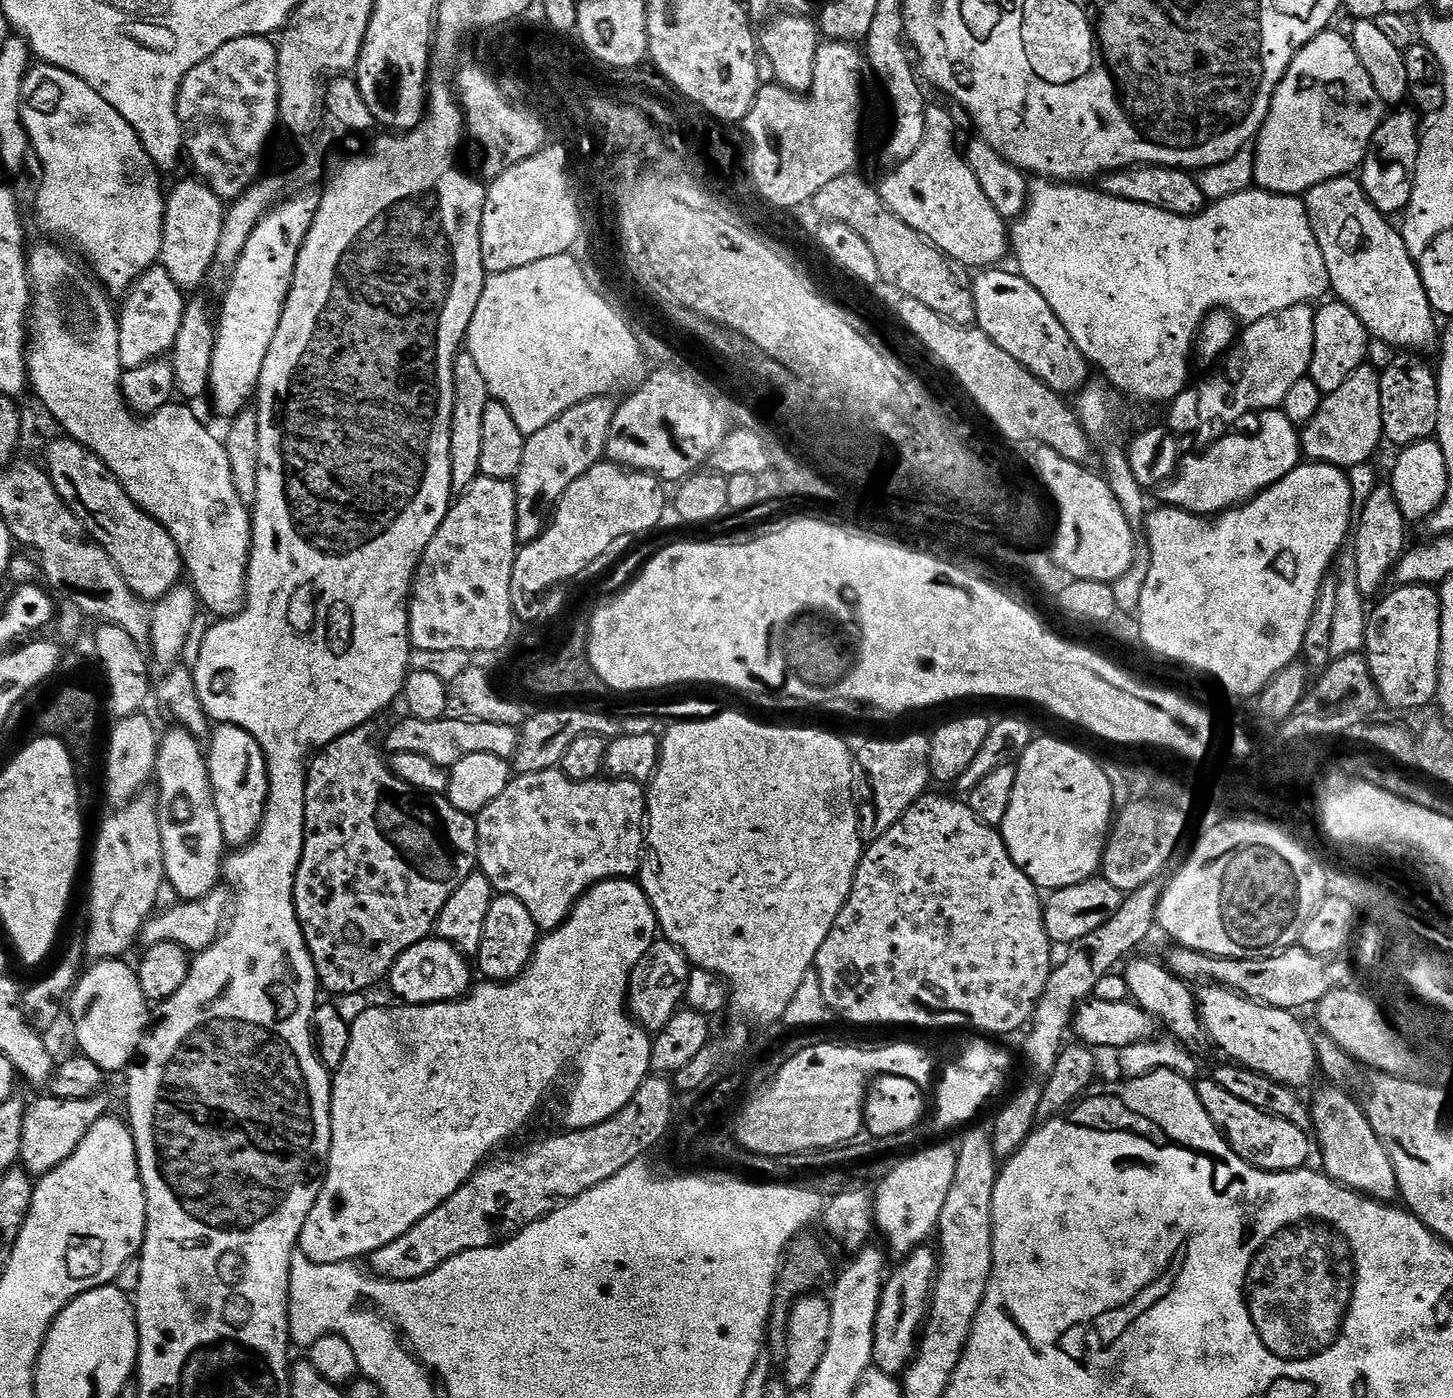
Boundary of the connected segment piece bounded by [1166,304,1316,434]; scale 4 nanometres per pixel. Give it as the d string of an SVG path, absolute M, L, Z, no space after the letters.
M1299 304L1290 310L1251 321L1245 327L1248 329L1239 333L1238 343L1230 352L1232 368L1240 372L1236 376L1236 385L1231 388L1220 380L1208 380L1197 392L1186 390L1171 401L1167 409L1167 427L1176 434L1200 432L1207 424L1216 424L1219 420L1232 424L1247 412L1260 414L1265 410L1279 409L1287 401L1290 390L1307 377L1314 354L1315 317L1312 304Z

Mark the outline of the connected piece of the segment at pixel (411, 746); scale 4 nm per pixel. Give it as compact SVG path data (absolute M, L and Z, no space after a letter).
M408 716L403 718L392 729L386 732L386 748L389 753L422 754L422 758L430 758L434 766L450 770L462 758L470 754L494 754L494 758L515 761L520 733L517 725L502 722L474 722L462 718L444 716L440 720L423 720Z

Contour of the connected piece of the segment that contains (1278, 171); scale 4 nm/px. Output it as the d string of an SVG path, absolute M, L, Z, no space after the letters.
M1332 31L1318 33L1309 44L1302 46L1302 50L1298 50L1272 96L1268 116L1254 141L1254 184L1265 192L1300 196L1322 182L1330 182L1339 176L1352 176L1364 163L1374 134L1386 118L1385 102L1370 74L1366 74L1351 39L1345 33L1343 36Z

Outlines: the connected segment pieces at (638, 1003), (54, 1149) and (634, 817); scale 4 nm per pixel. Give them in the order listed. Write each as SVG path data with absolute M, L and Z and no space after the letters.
M657 938L650 950L646 950L642 958L638 958L638 966L634 966L630 974L626 1005L629 1016L649 1034L663 1030L666 1022L670 1022L672 1015L685 1003L684 995L691 973L692 968L684 952L678 950L678 946L674 946L670 941Z
M45 1094L41 1100L36 1100L27 1105L22 1118L22 1150L20 1151L20 1164L25 1172L33 1178L50 1174L90 1134L94 1122L109 1115L108 1100L104 1094L97 1094L85 1100L59 1100L56 1096Z
M559 767L547 768L541 772L526 772L513 775L512 781L486 806L481 812L475 813L476 818L476 859L479 871L492 884L497 893L513 896L530 910L530 918L534 918L537 929L547 934L555 930L558 925L572 912L572 907L588 889L604 880L627 880L635 877L640 871L642 857L646 851L646 817L648 814L648 798L646 788L639 780L613 780L611 778L597 778L590 782L574 782L566 778L566 774Z

